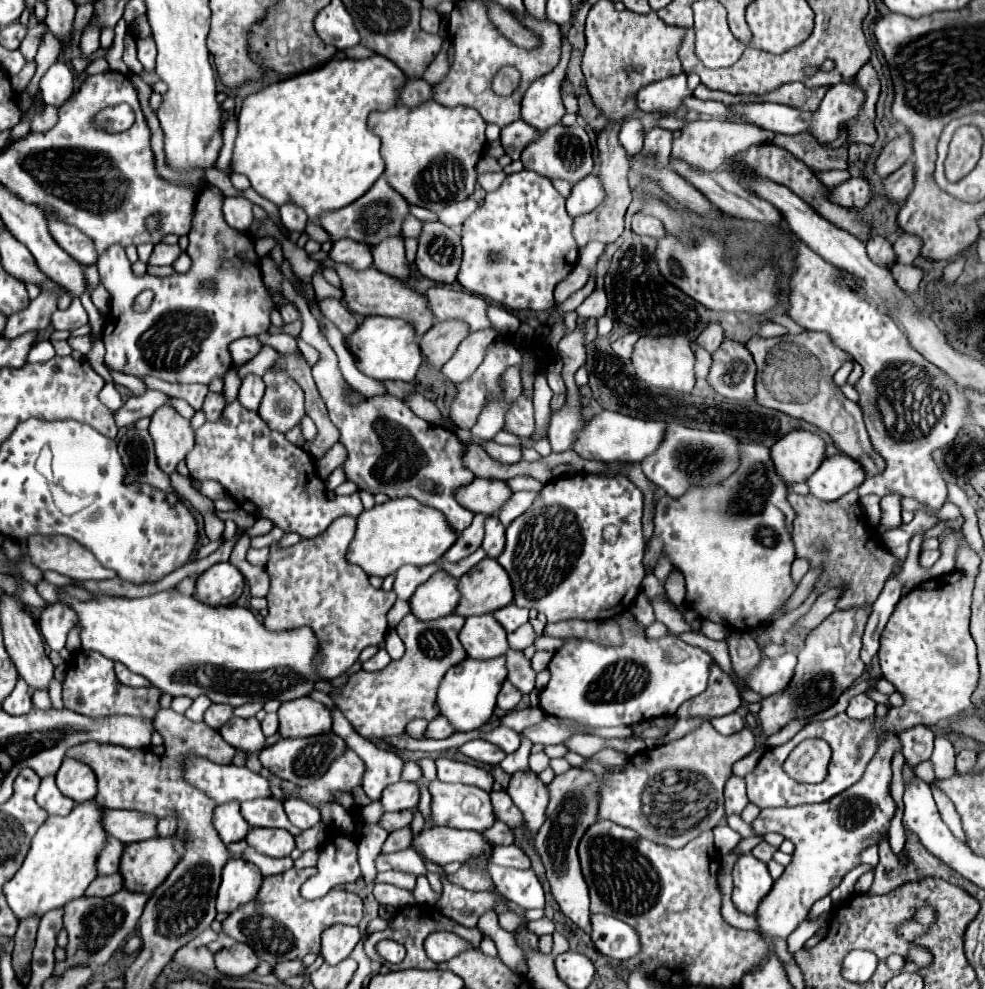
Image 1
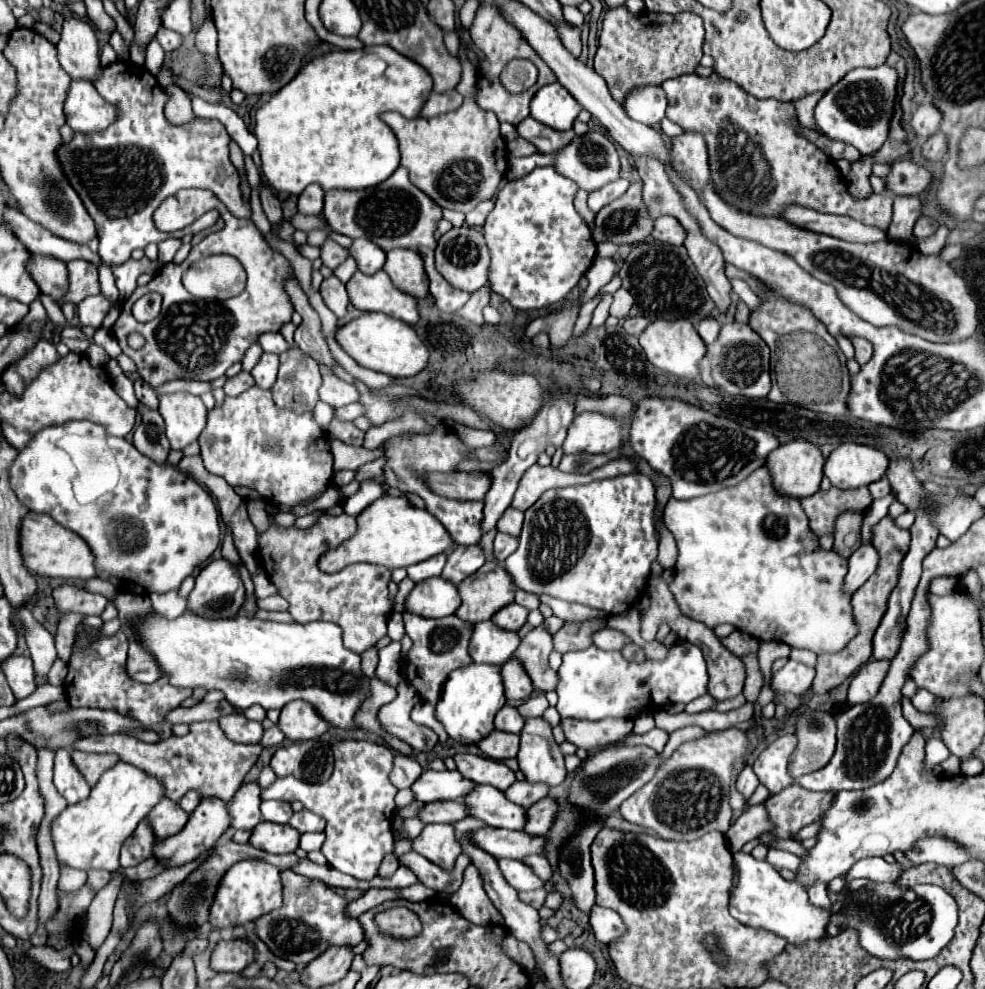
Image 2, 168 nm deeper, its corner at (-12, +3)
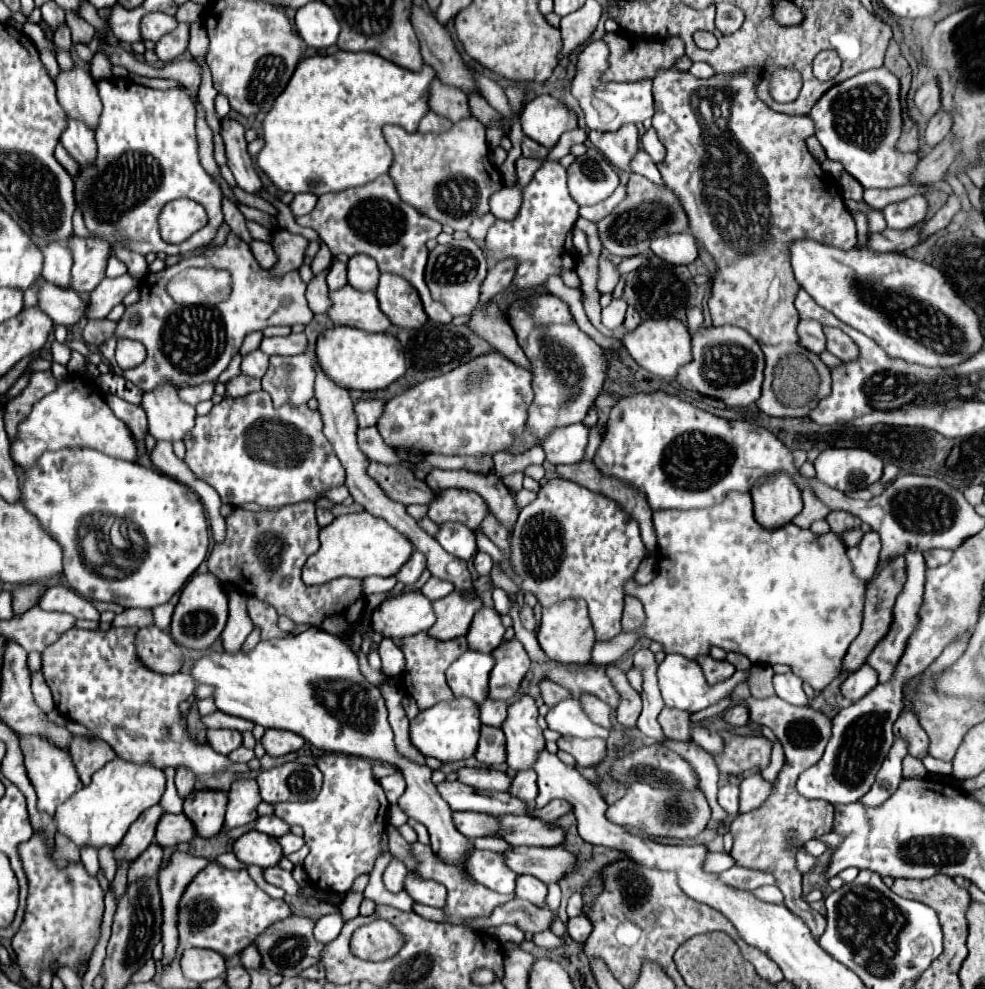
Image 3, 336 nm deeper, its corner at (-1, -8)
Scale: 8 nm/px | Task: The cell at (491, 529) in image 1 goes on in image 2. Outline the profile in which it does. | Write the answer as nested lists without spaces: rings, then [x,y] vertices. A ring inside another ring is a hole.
[[[502,531],[496,533],[496,539],[494,539],[494,557],[498,561],[504,561],[516,549],[518,549],[518,537],[512,537],[512,535],[502,533]]]

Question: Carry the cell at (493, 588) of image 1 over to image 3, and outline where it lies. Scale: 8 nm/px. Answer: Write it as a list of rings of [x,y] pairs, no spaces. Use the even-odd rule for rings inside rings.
[[[451,592],[443,600],[435,600],[433,612],[437,616],[437,622],[427,630],[427,634],[437,640],[453,640],[465,636],[475,612],[481,606],[483,602],[475,594]]]

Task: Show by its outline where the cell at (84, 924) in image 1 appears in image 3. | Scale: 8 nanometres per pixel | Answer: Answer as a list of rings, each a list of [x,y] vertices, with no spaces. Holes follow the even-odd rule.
[[[57,832],[55,834],[55,842],[59,844],[59,850],[57,850],[57,862],[59,862],[59,866],[67,866],[67,862],[77,862],[79,860],[79,850],[67,837],[61,836]]]

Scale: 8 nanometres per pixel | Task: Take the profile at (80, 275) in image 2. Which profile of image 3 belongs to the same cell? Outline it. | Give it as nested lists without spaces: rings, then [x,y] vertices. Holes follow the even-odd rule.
[[[73,234],[67,240],[67,248],[73,254],[73,282],[71,288],[81,292],[91,292],[103,278],[107,260],[111,256],[111,246],[105,238],[99,238],[95,234],[81,238]]]

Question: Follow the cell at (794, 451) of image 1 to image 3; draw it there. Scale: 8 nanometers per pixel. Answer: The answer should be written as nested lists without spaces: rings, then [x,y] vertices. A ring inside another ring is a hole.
[[[771,474],[761,478],[751,490],[755,520],[765,530],[777,530],[789,524],[803,508],[801,490],[791,484],[787,474]]]

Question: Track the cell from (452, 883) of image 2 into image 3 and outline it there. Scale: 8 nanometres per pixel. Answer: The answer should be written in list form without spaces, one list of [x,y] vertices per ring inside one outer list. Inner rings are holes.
[[[407,876],[405,878],[405,890],[409,892],[409,896],[417,904],[427,904],[427,906],[433,906],[433,908],[443,908],[445,906],[447,890],[439,882]]]

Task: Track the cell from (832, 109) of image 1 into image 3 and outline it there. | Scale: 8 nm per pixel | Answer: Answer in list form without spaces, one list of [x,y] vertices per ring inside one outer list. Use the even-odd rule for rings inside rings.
[[[885,68],[865,70],[831,90],[827,90],[811,110],[815,136],[827,152],[827,158],[839,160],[845,170],[857,178],[863,188],[895,188],[911,182],[921,156],[917,152],[899,152],[897,140],[903,130],[899,78]]]

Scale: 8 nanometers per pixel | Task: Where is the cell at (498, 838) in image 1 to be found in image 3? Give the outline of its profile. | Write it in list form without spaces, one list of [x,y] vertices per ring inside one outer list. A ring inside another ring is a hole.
[[[551,800],[541,810],[529,810],[531,816],[539,816],[539,818],[543,818],[547,822],[555,822],[559,816],[563,816],[567,812],[571,812],[571,804],[567,800]]]

